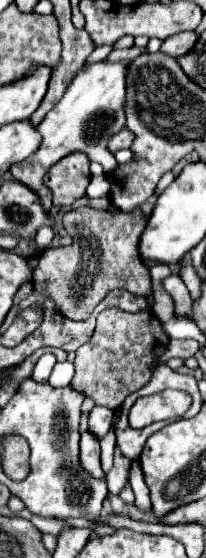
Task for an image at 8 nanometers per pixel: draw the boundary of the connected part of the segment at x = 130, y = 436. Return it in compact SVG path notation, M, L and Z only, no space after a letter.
M125 400L125 402L121 404L123 412L121 412L121 418L119 418L117 428L115 428L117 446L121 448L121 452L123 452L129 460L137 460L137 458L141 456L141 448L145 446L145 440L147 440L153 432L157 432L157 430L161 430L163 426L169 424L169 422L155 422L155 424L151 424L151 426L147 426L147 428L141 428L141 430L131 428L129 422L127 422L125 412L129 412L129 408L131 408L133 404L135 404L135 400Z

